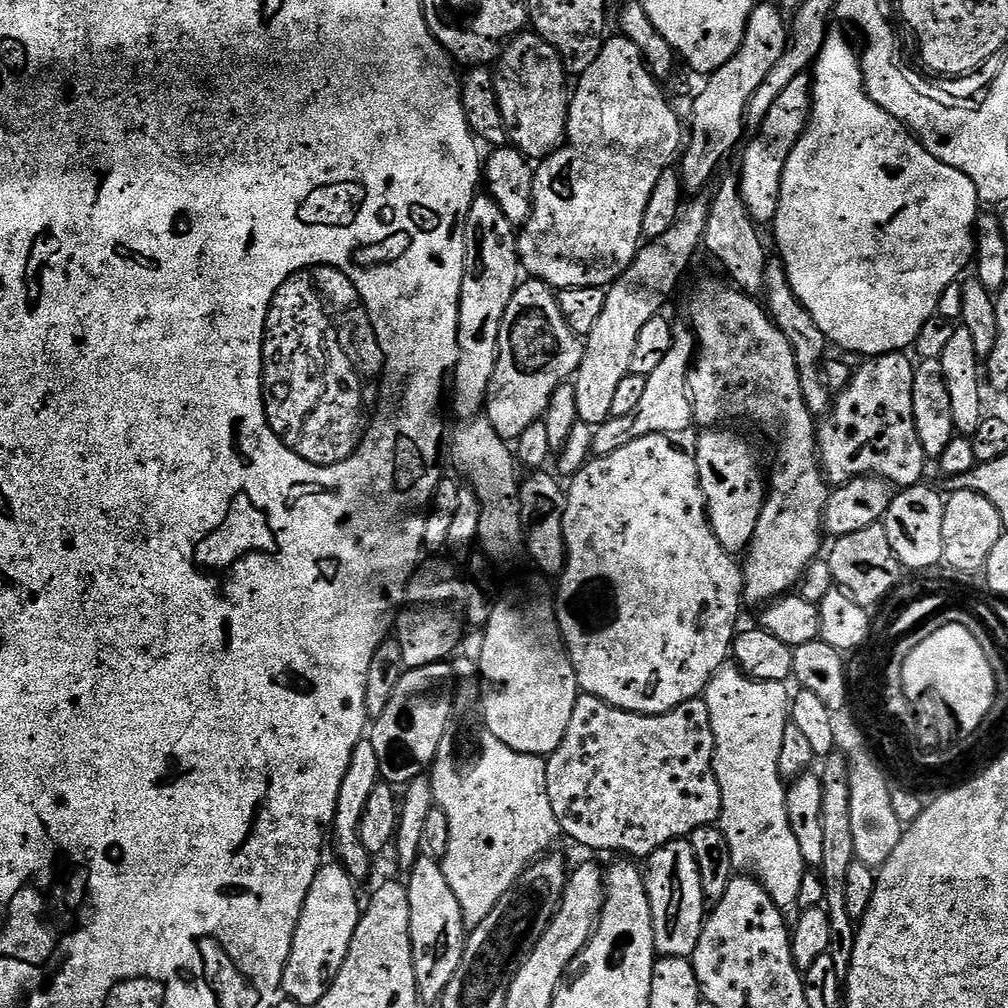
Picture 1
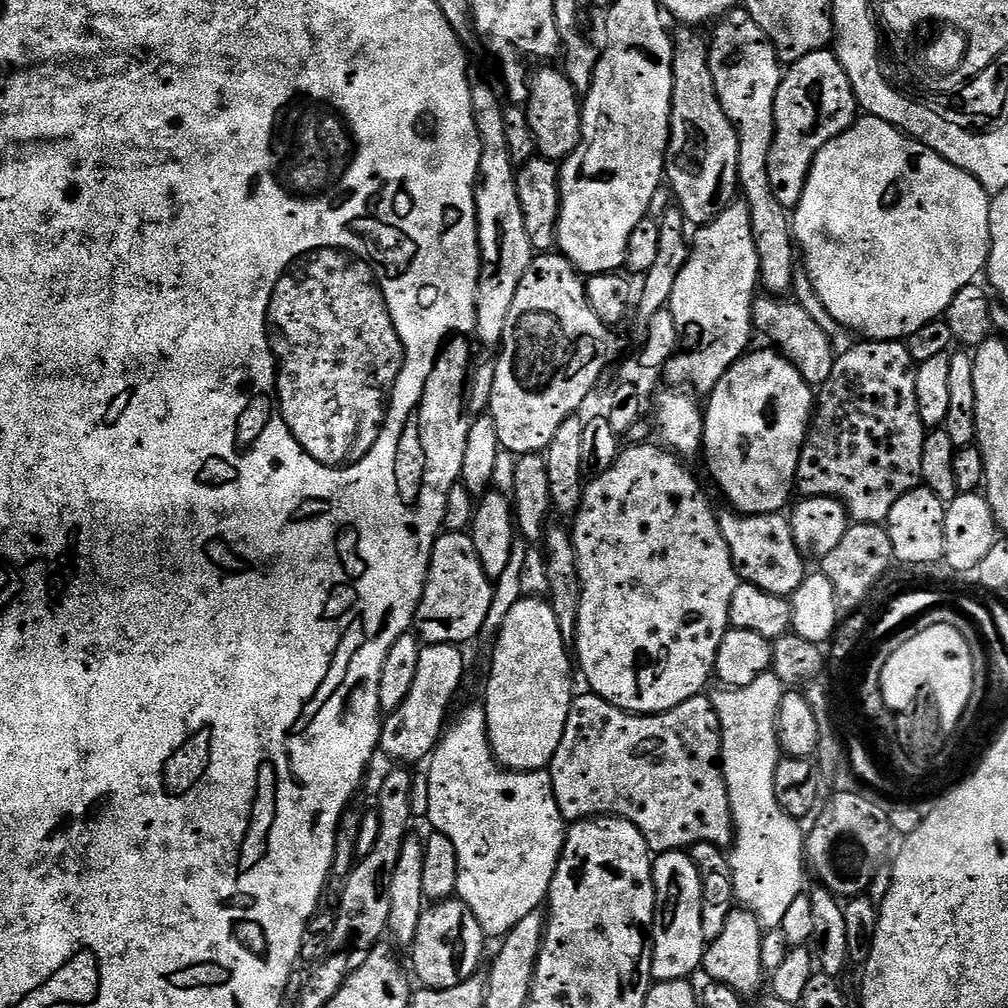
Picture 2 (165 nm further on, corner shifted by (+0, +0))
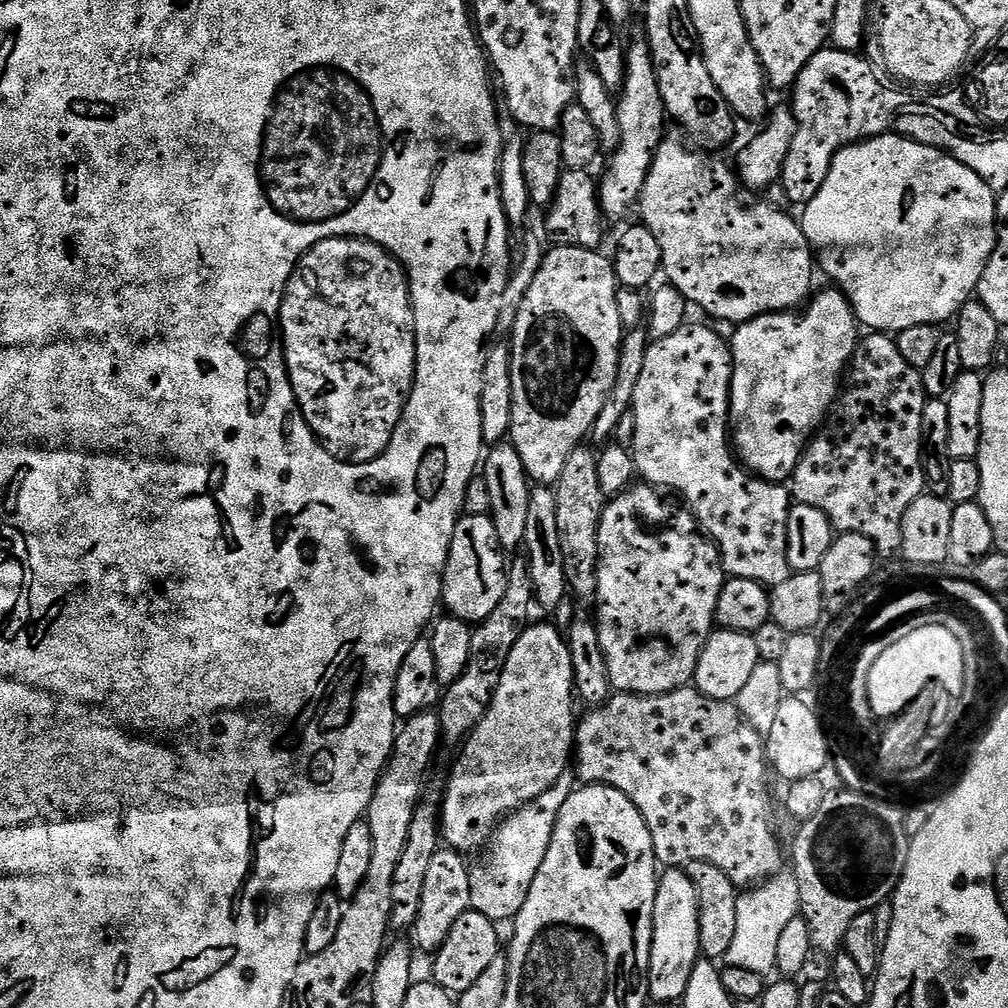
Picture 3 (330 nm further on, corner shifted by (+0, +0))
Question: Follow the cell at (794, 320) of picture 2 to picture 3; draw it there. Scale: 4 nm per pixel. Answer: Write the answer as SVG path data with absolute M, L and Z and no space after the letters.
M661 143L657 148L652 162L652 169L648 172L648 177L644 183L644 188L640 192L638 209L644 217L642 223L649 228L658 238L658 246L662 246L662 272L667 283L676 288L685 296L689 305L701 308L704 312L709 312L716 320L729 320L732 326L745 324L748 320L753 320L759 316L764 316L767 312L787 312L801 307L813 295L812 288L812 268L814 272L814 253L808 244L808 239L804 233L801 221L792 216L787 216L784 212L779 212L772 204L743 204L739 200L742 185L734 171L733 165L724 160L716 160L715 155L705 154L699 150L680 144Z

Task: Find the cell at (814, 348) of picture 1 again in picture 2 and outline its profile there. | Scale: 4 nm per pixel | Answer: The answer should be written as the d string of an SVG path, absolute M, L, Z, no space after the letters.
M737 6L715 25L710 36L708 65L718 90L718 102L738 134L738 185L750 210L752 233L758 246L760 284L776 298L789 295L798 272L798 245L789 209L778 202L770 187L770 146L774 142L774 98L778 94L782 65L770 38L743 6Z

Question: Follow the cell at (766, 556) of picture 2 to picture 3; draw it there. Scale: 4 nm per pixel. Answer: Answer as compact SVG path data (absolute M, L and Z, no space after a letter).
M685 323L684 327L674 330L670 338L651 341L646 350L646 362L642 366L642 375L638 377L638 386L634 386L634 398L630 411L634 414L634 442L630 449L637 473L647 483L657 489L673 488L675 495L690 509L695 516L697 525L706 533L709 540L716 545L720 552L720 562L724 566L725 573L732 578L750 578L754 582L765 586L775 586L786 582L786 578L792 575L793 570L786 558L786 526L788 525L788 511L794 503L789 489L783 483L771 480L762 480L759 476L752 475L743 464L740 463L733 445L730 443L730 421L728 407L732 401L732 350L727 339L724 340L712 328L704 324Z

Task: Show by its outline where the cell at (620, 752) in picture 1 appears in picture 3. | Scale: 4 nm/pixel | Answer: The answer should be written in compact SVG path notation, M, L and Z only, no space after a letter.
M694 686L675 688L672 692L663 692L660 696L634 696L631 694L613 694L605 704L598 704L587 709L585 716L579 717L574 741L574 771L581 785L605 784L614 790L622 790L634 806L638 806L638 814L646 822L650 830L650 838L654 842L654 854L657 865L665 869L679 868L690 862L710 862L710 866L718 866L741 890L751 889L774 876L780 866L780 844L772 833L772 796L768 793L768 776L770 765L764 750L765 737L736 708L730 700L715 700L703 696Z

